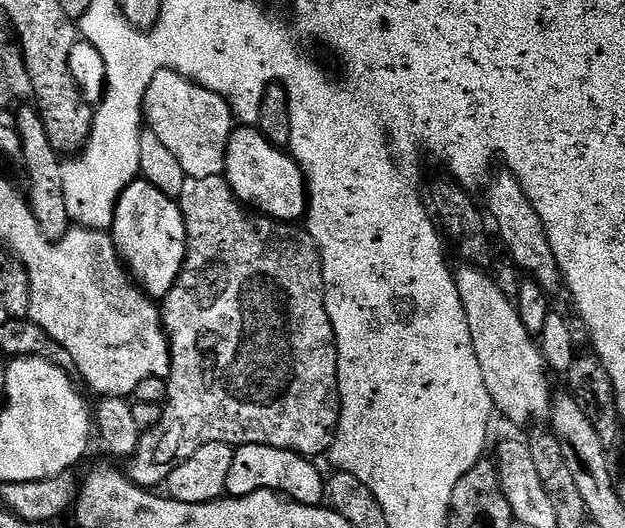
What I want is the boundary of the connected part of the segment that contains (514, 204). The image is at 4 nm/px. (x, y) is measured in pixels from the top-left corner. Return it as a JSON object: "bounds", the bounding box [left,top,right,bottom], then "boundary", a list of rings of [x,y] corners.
{"bounds":[487,171,563,295],"boundary":[[[501,171],[496,177],[497,174],[487,185],[487,190],[489,189],[487,213],[492,224],[497,224],[497,233],[505,244],[504,252],[512,258],[522,274],[537,281],[550,295],[557,295],[557,292],[562,292],[563,289],[561,268],[555,259],[555,251],[551,251],[551,239],[547,239],[547,231],[543,227],[543,219],[539,219],[539,211],[535,211],[531,199],[527,199],[514,173]]]}

